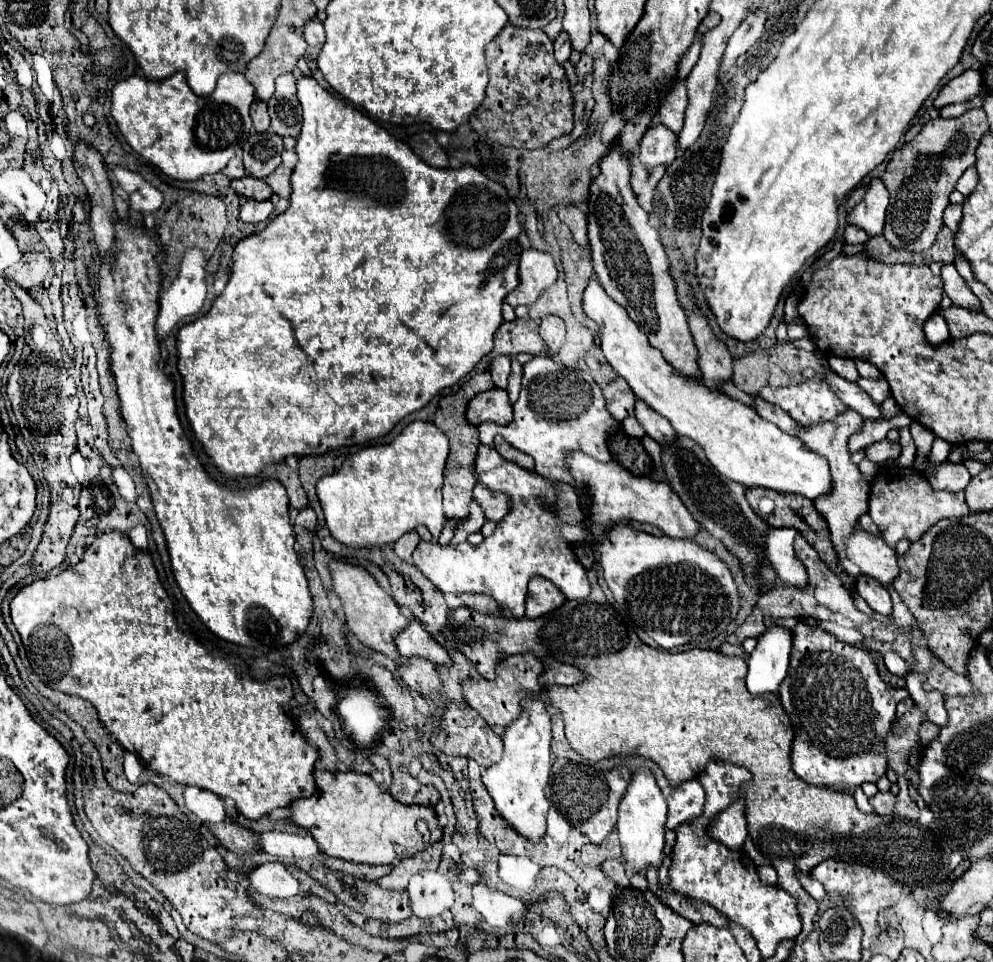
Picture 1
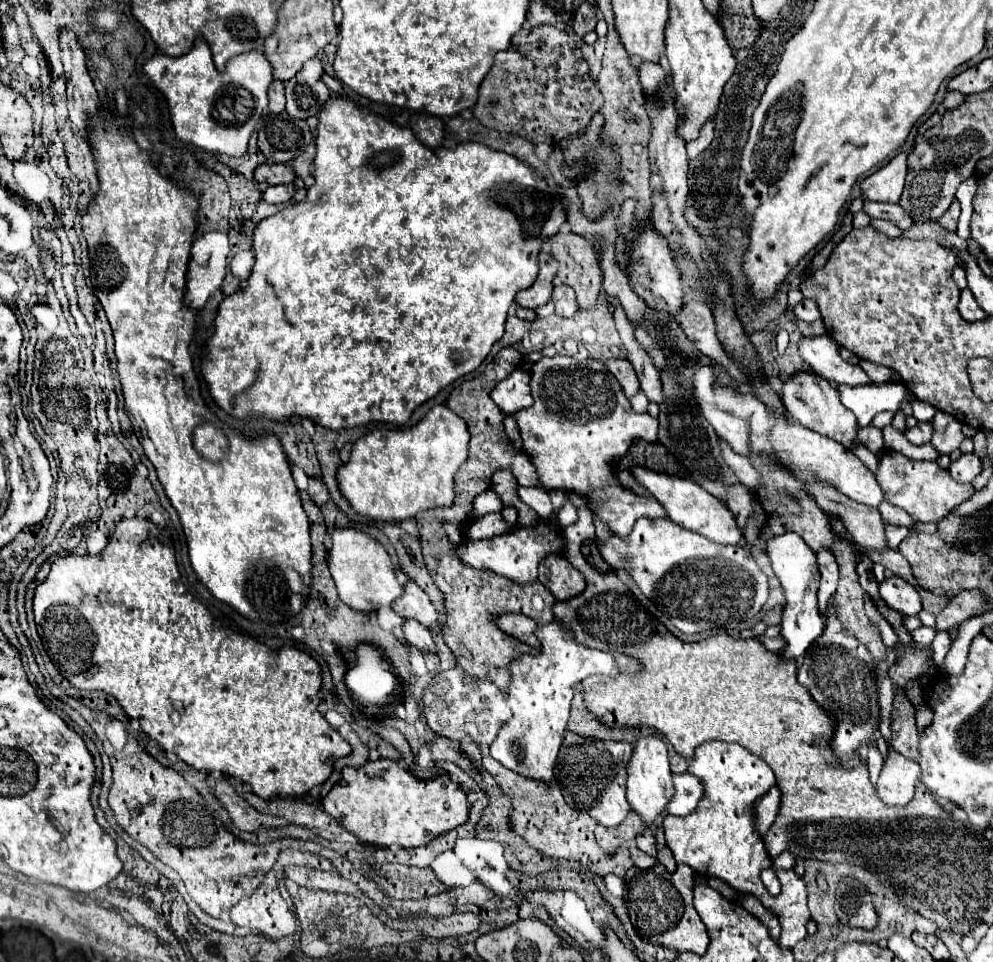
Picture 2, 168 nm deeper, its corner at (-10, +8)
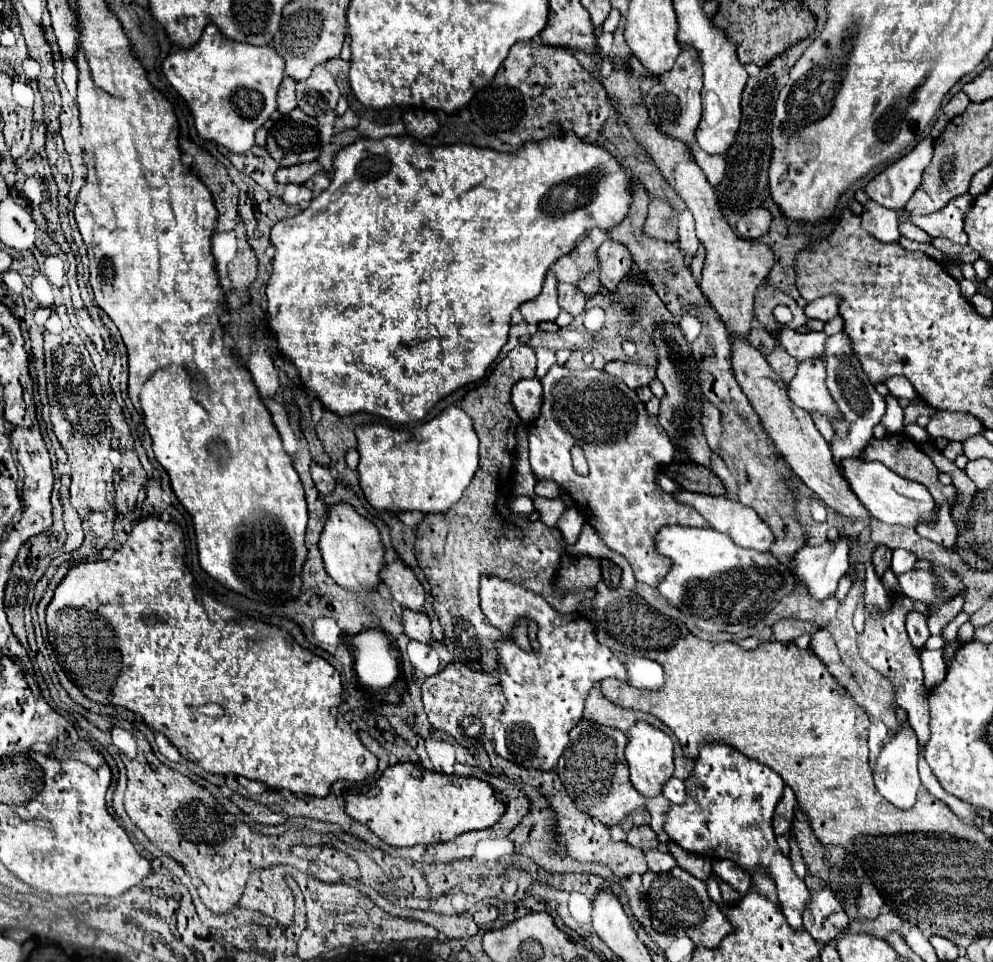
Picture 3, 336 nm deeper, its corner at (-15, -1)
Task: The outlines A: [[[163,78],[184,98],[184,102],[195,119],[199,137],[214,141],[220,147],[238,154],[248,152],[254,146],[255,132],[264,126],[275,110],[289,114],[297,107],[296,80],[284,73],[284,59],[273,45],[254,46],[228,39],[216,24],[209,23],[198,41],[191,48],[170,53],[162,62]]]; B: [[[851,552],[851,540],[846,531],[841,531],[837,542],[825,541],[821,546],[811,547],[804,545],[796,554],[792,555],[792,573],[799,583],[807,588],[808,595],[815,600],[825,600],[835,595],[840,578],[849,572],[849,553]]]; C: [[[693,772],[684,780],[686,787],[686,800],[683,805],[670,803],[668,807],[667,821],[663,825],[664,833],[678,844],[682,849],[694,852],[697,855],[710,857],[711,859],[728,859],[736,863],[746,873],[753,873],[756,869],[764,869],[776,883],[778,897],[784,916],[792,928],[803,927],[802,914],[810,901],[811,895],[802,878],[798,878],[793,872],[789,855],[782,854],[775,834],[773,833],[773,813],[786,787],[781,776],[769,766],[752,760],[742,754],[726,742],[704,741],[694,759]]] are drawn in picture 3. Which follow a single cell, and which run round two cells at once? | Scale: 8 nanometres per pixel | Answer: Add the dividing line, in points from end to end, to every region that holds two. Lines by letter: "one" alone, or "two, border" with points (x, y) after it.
A: two, border (285, 74), (277, 91), (276, 103), (278, 108)
B: one
C: one

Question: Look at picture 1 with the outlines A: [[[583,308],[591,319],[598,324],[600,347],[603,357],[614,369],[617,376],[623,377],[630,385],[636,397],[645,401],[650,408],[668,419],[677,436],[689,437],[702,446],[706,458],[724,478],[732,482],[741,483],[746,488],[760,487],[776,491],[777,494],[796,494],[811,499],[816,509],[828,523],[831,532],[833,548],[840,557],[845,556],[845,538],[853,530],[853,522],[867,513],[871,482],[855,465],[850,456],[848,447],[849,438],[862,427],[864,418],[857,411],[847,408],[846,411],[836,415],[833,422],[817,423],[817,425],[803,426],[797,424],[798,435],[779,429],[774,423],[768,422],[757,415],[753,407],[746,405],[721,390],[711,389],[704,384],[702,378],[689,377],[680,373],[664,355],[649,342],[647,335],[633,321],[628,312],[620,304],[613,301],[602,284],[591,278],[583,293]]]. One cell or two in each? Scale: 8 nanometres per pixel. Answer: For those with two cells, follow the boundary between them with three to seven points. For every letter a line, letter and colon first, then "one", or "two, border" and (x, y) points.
A: two, border (796, 436), (816, 453), (821, 454), (830, 467), (831, 488), (813, 502)

